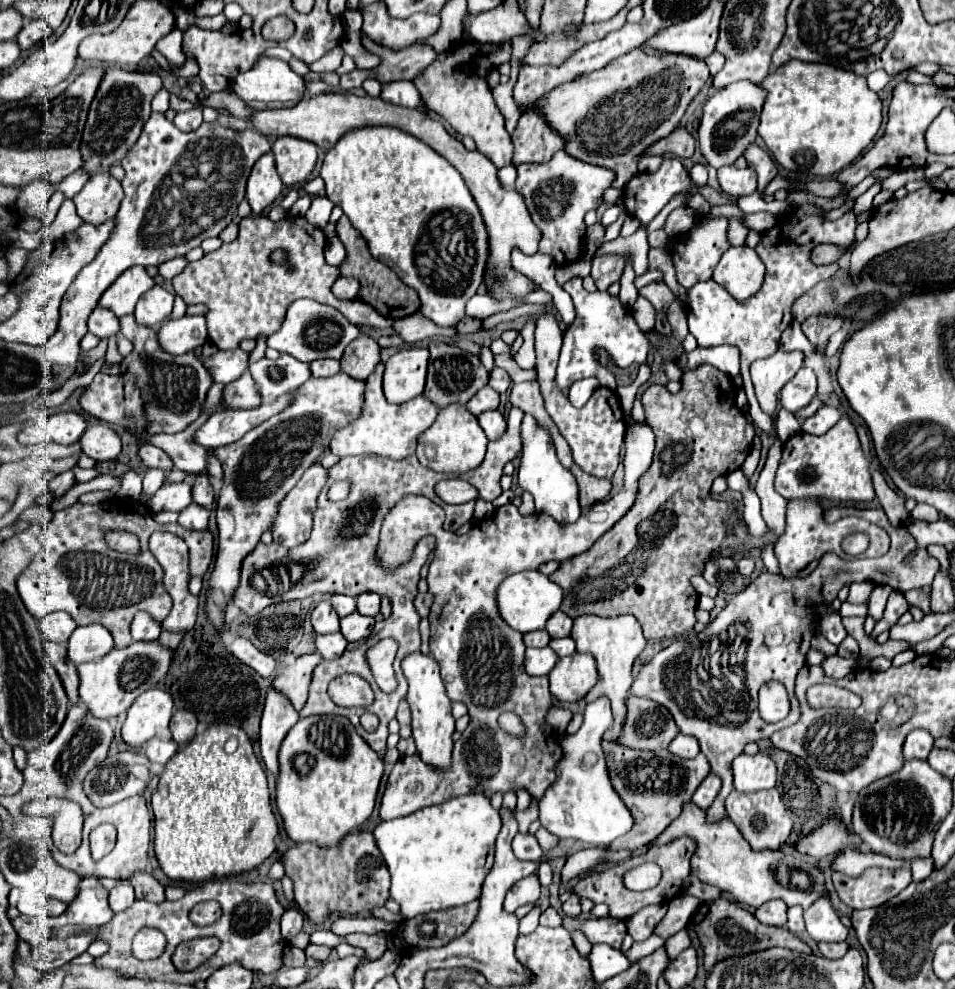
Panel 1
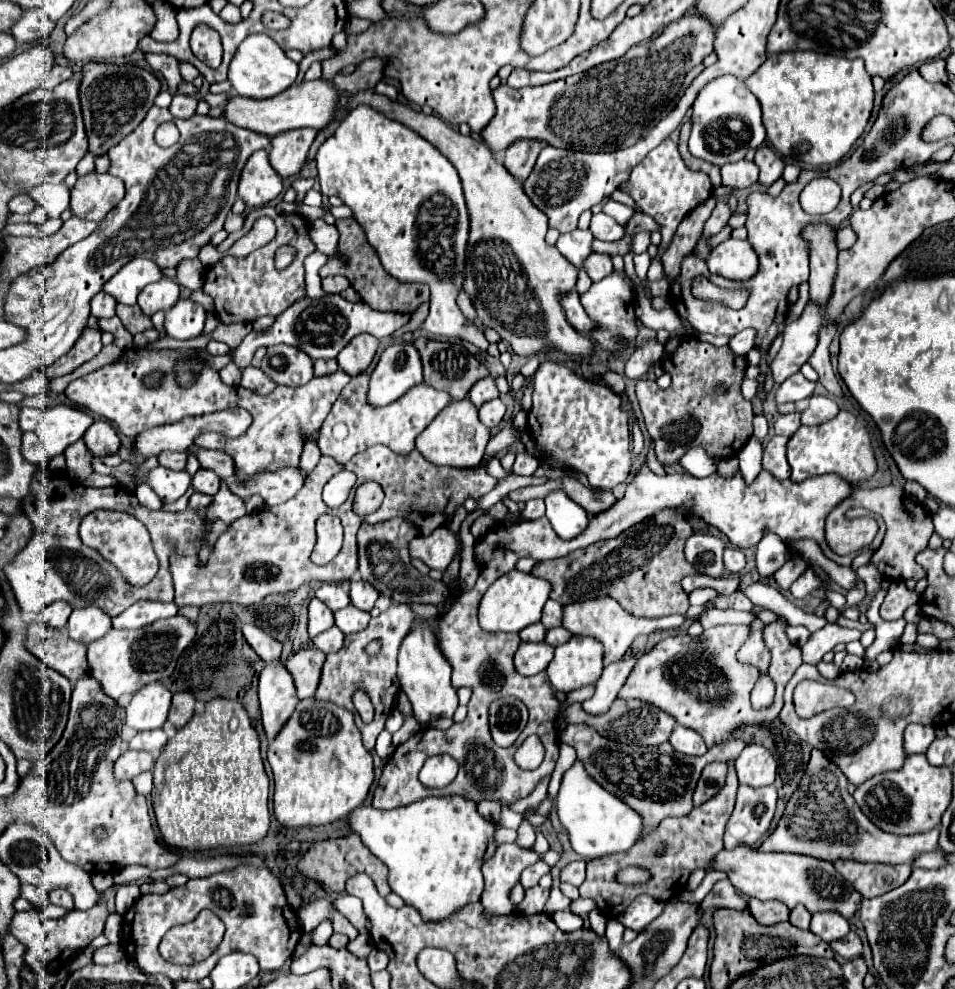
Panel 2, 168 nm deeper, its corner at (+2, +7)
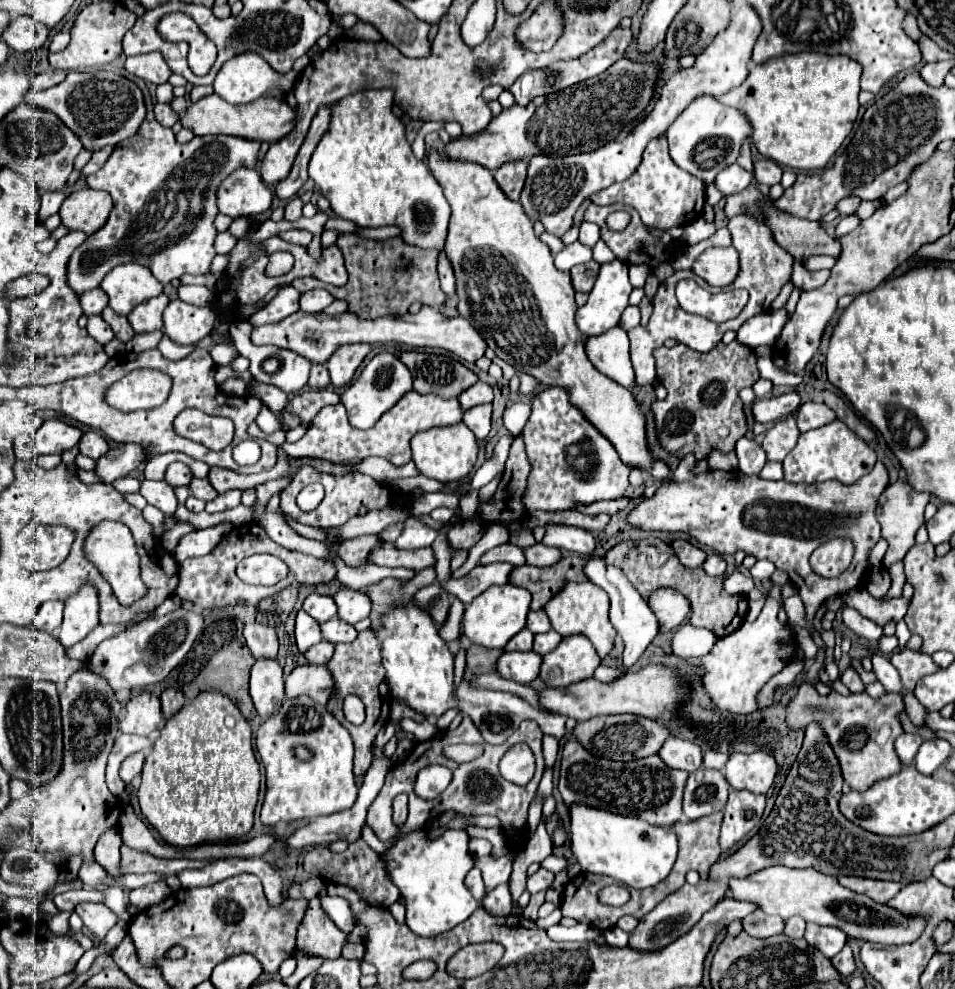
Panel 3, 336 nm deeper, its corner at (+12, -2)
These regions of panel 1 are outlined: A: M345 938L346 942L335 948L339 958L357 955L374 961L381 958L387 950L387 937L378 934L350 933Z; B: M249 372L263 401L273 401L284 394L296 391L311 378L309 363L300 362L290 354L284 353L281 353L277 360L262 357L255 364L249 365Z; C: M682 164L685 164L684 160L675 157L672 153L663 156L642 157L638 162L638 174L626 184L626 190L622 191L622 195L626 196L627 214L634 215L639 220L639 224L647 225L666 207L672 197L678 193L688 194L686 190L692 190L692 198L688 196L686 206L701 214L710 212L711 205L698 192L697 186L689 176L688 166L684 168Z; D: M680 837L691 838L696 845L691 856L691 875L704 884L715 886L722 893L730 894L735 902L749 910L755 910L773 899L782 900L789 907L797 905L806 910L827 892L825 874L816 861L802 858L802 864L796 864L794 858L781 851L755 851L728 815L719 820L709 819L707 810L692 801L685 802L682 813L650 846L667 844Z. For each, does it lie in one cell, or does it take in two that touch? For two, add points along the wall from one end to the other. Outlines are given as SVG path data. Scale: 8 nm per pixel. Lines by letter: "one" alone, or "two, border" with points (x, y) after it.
A: two, border (346, 943), (359, 948), (366, 958)
B: one
C: two, border (663, 156), (656, 170), (651, 173), (638, 173)
D: one

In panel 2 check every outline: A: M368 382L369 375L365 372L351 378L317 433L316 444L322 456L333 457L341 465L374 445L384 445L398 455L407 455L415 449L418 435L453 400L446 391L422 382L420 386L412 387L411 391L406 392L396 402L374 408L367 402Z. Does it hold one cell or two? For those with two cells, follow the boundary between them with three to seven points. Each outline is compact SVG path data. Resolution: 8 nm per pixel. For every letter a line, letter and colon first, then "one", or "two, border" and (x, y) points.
A: one

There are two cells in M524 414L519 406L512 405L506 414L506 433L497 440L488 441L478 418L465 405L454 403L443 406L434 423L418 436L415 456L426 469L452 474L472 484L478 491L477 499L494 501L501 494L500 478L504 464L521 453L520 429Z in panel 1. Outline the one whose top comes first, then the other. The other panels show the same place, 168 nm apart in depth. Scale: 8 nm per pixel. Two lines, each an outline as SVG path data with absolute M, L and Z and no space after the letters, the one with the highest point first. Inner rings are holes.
M454 403L439 409L434 423L417 438L415 456L426 469L454 476L473 470L486 455L488 439L478 418L465 405Z
M512 405L506 414L506 433L497 440L488 441L484 460L477 468L456 476L476 488L477 499L494 501L501 494L500 478L503 475L504 464L521 453L520 429L524 414L519 406Z

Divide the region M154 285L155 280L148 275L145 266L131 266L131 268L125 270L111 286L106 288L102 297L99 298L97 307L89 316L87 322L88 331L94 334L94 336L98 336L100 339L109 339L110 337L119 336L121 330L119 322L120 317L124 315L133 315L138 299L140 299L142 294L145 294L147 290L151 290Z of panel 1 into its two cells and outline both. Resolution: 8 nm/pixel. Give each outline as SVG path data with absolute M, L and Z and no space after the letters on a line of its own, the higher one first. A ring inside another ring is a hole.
M131 266L106 288L98 305L110 310L118 319L124 315L133 315L138 299L154 285L155 280L148 275L145 266Z
M99 305L92 311L87 322L88 331L98 338L110 338L120 335L120 322L118 317L110 310L101 308Z

